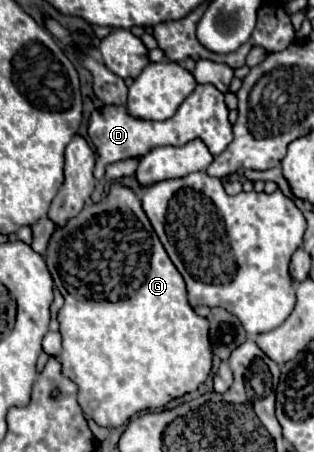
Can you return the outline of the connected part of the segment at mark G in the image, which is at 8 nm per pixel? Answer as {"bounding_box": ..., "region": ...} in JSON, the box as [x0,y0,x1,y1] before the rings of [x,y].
{"bounding_box":[45,183,211,427],"region":[[[111,183],[109,193],[93,203],[85,203],[85,209],[81,209],[81,213],[77,217],[71,217],[65,225],[55,227],[55,233],[49,239],[49,245],[45,249],[45,263],[47,269],[53,277],[53,285],[59,289],[59,293],[63,295],[65,303],[57,313],[57,321],[59,321],[59,333],[61,333],[61,353],[59,353],[59,361],[61,361],[61,373],[65,377],[69,377],[75,385],[77,385],[77,401],[83,409],[83,413],[87,417],[91,417],[97,425],[101,427],[123,427],[133,415],[147,411],[147,409],[157,409],[157,407],[165,407],[169,401],[195,391],[211,373],[211,345],[209,345],[209,323],[207,319],[199,317],[193,307],[187,301],[187,289],[185,289],[185,281],[181,277],[181,273],[175,269],[175,265],[171,263],[169,255],[165,253],[157,233],[153,231],[153,227],[149,225],[149,219],[145,217],[145,211],[141,209],[141,199],[137,197],[137,193],[131,187],[125,187],[123,183]]]}

